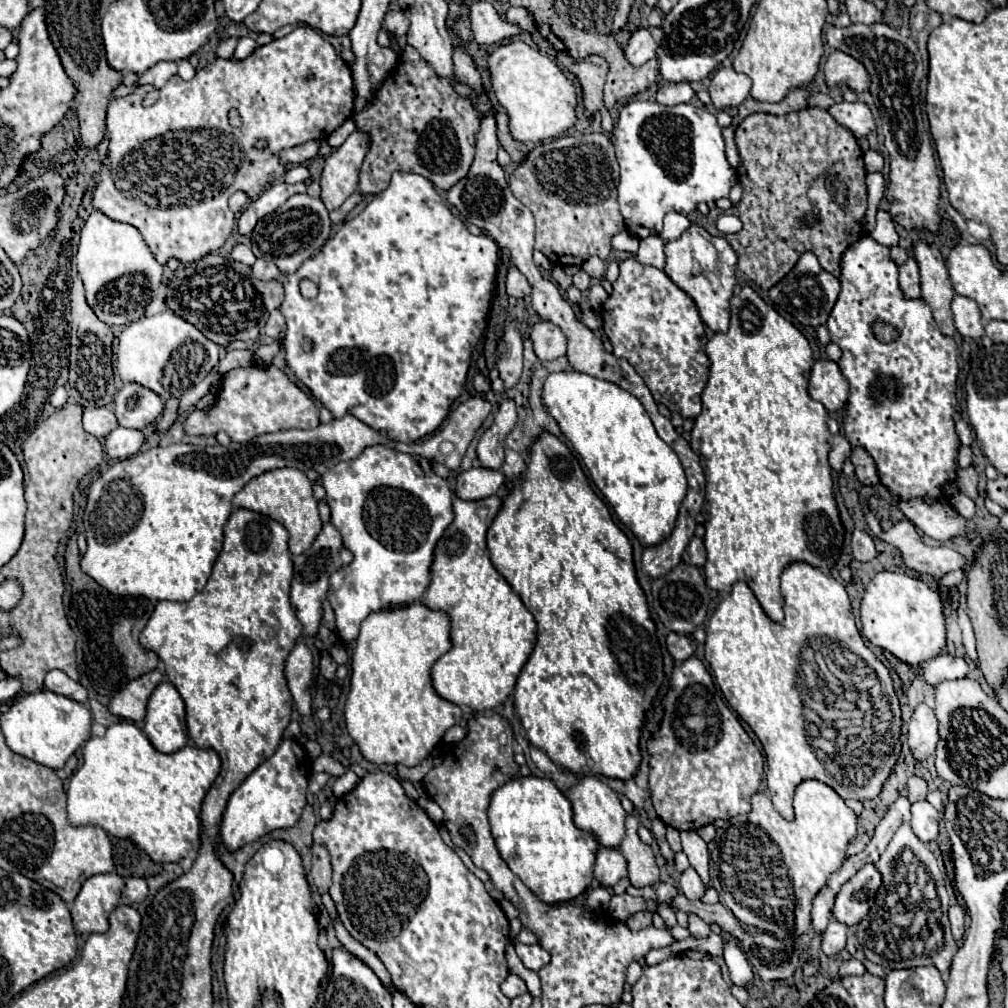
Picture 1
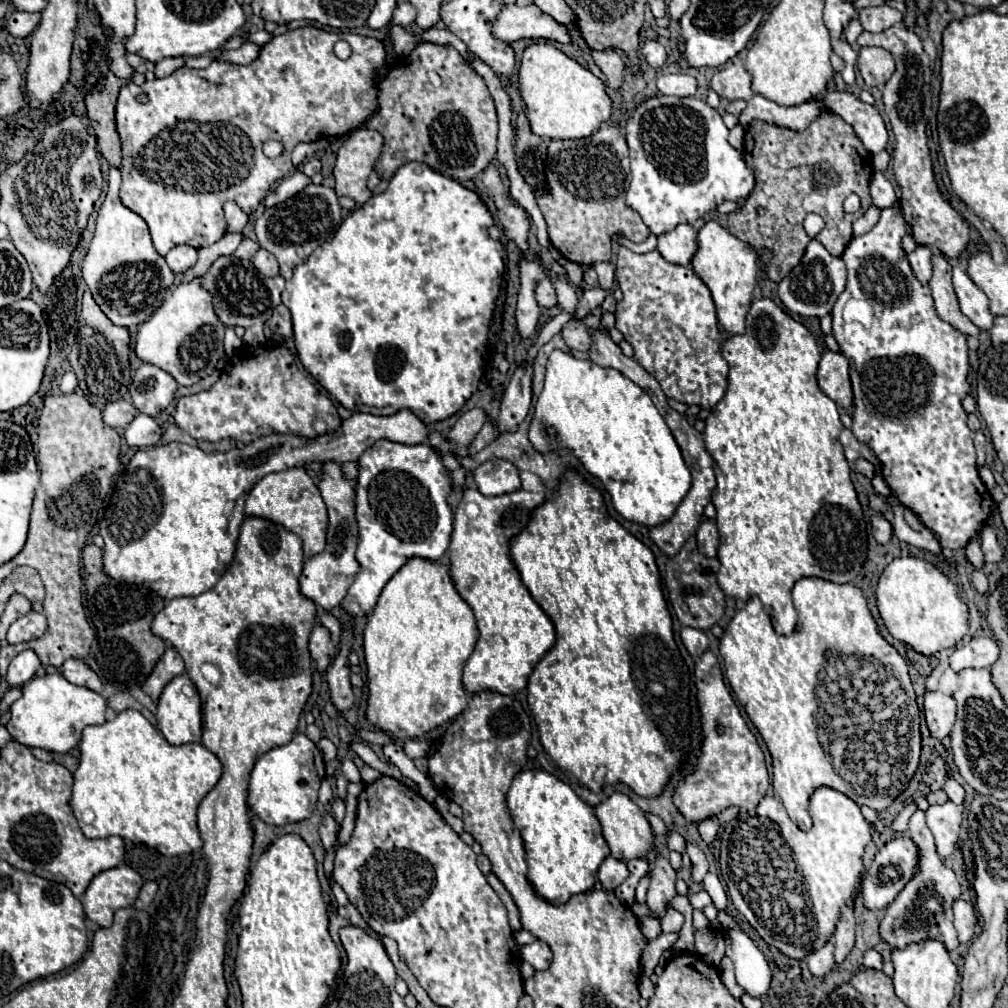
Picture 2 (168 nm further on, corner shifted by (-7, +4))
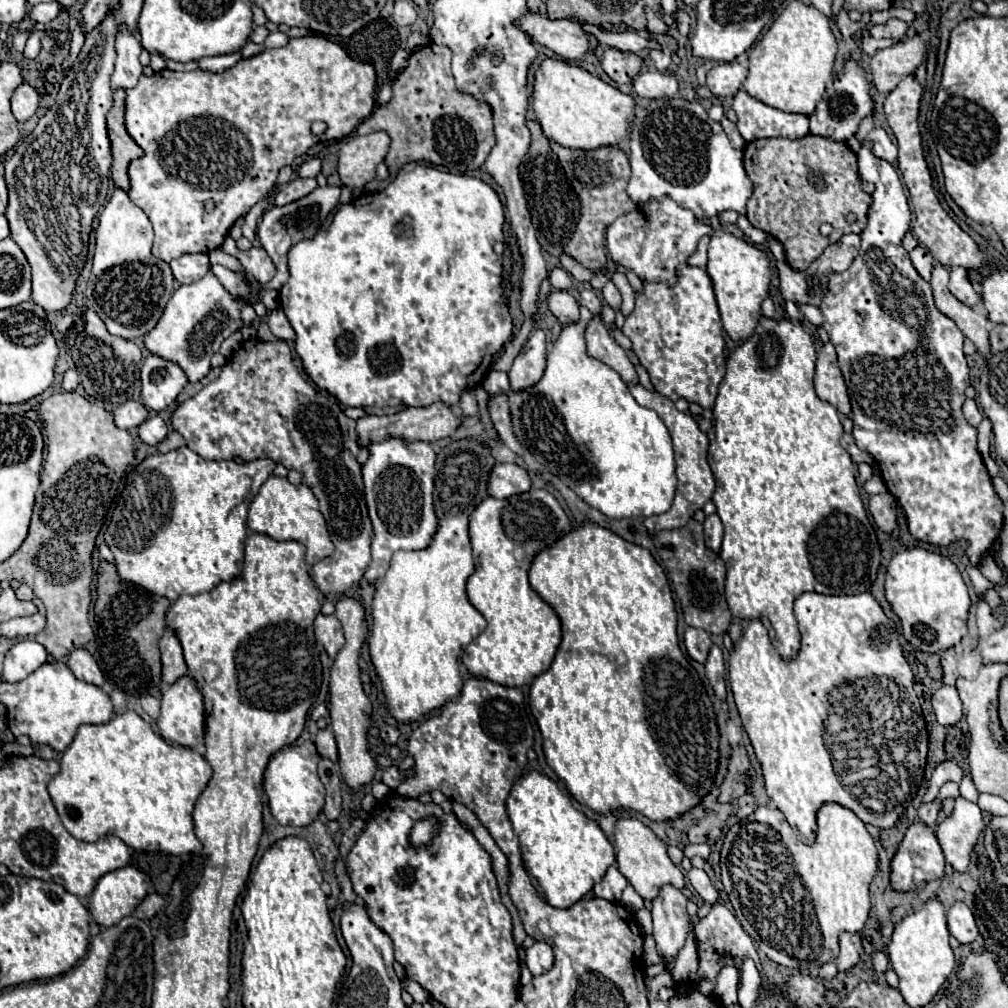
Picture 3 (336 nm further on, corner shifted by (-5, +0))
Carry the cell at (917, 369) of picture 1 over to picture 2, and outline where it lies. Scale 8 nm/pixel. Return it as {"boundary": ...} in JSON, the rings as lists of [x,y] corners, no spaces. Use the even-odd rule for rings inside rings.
{"boundary":[[[894,205],[880,211],[880,221],[870,233],[850,241],[842,253],[848,267],[848,283],[832,309],[832,335],[838,341],[842,355],[850,361],[850,379],[854,389],[854,437],[876,453],[882,463],[882,477],[896,499],[918,515],[918,519],[938,537],[942,547],[958,551],[982,531],[986,519],[992,515],[992,497],[976,469],[976,451],[972,443],[974,431],[968,429],[968,415],[962,407],[962,399],[970,393],[968,345],[964,333],[956,331],[936,315],[930,287],[920,285],[916,275],[912,275],[910,263],[900,245],[906,229],[908,225],[900,215],[900,207]],[[852,297],[868,299],[874,307],[870,329],[844,323],[842,307]]]}

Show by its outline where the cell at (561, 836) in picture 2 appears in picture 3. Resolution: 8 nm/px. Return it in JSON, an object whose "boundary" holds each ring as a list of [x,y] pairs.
{"boundary":[[[530,771],[514,783],[506,811],[518,833],[522,861],[532,885],[552,907],[564,909],[580,901],[614,863],[614,847],[600,825],[584,815],[572,797],[542,773]]]}

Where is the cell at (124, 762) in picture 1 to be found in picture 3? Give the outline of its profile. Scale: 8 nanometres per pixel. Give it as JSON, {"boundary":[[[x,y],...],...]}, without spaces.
{"boundary":[[[126,711],[104,725],[80,725],[72,745],[62,755],[60,773],[52,779],[48,791],[64,827],[78,841],[94,843],[104,835],[114,835],[136,851],[182,855],[202,849],[202,843],[194,835],[192,811],[210,779],[212,767],[200,753],[190,747],[166,743],[140,715]]]}

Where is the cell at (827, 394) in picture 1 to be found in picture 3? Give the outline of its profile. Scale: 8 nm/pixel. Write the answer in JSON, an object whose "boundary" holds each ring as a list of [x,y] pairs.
{"boundary":[[[824,343],[824,347],[818,353],[814,389],[822,401],[828,401],[844,415],[850,415],[850,397],[848,397],[848,389],[838,367],[838,359],[836,359],[836,351],[832,343]]]}

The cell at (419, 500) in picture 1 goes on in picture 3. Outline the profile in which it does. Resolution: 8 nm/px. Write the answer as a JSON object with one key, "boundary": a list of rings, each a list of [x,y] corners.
{"boundary":[[[386,439],[370,445],[368,461],[362,467],[364,493],[368,515],[372,521],[372,563],[364,571],[360,585],[378,583],[384,579],[392,555],[400,549],[420,551],[430,547],[438,531],[438,517],[434,513],[434,461],[436,453],[428,443]]]}

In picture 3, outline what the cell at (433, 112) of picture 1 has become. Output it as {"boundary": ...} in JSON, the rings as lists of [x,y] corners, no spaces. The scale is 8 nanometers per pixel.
{"boundary":[[[436,43],[414,51],[408,57],[406,69],[392,83],[392,99],[372,111],[356,129],[356,133],[386,131],[390,135],[392,145],[386,165],[392,177],[412,161],[424,161],[448,173],[466,175],[478,171],[494,147],[492,109],[484,101],[460,93],[454,87],[450,59],[452,51]]]}

